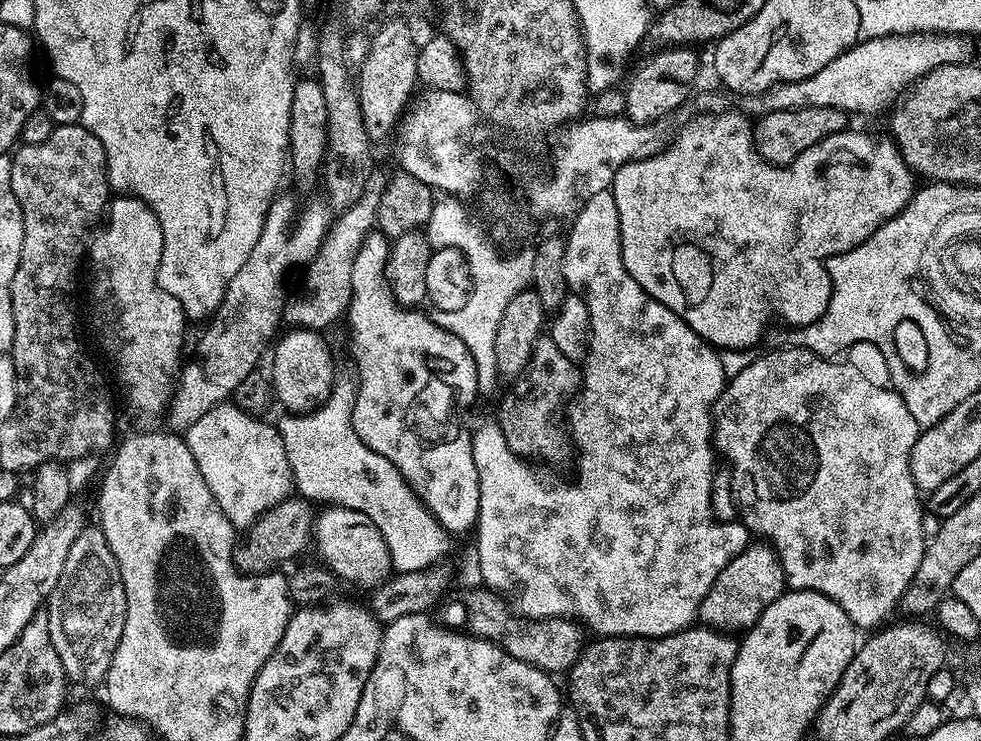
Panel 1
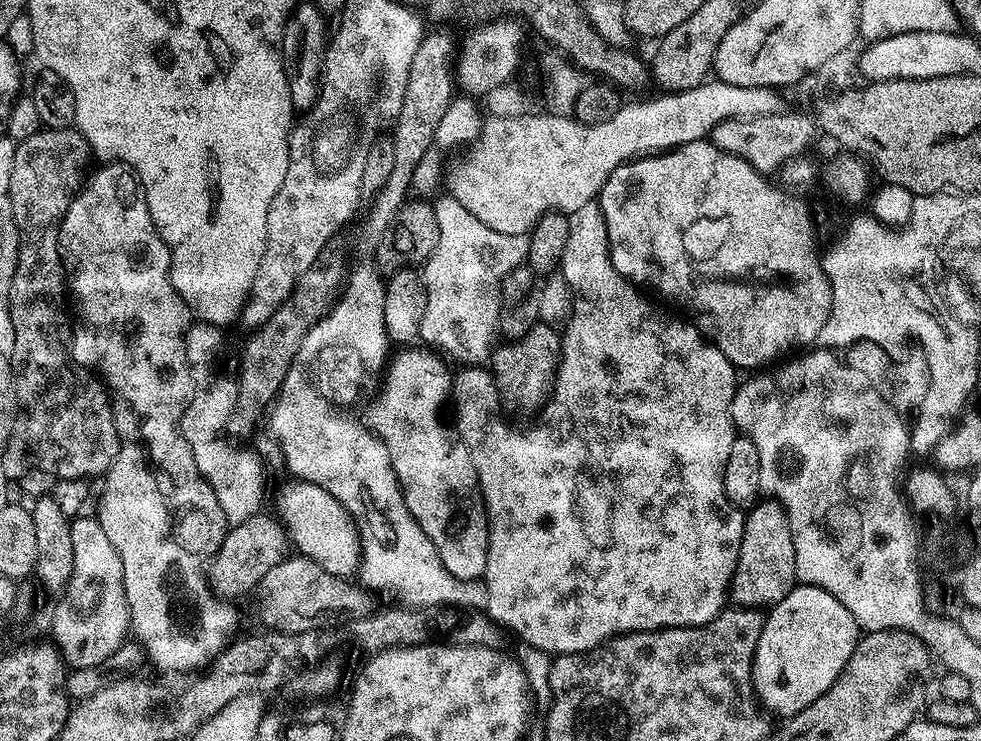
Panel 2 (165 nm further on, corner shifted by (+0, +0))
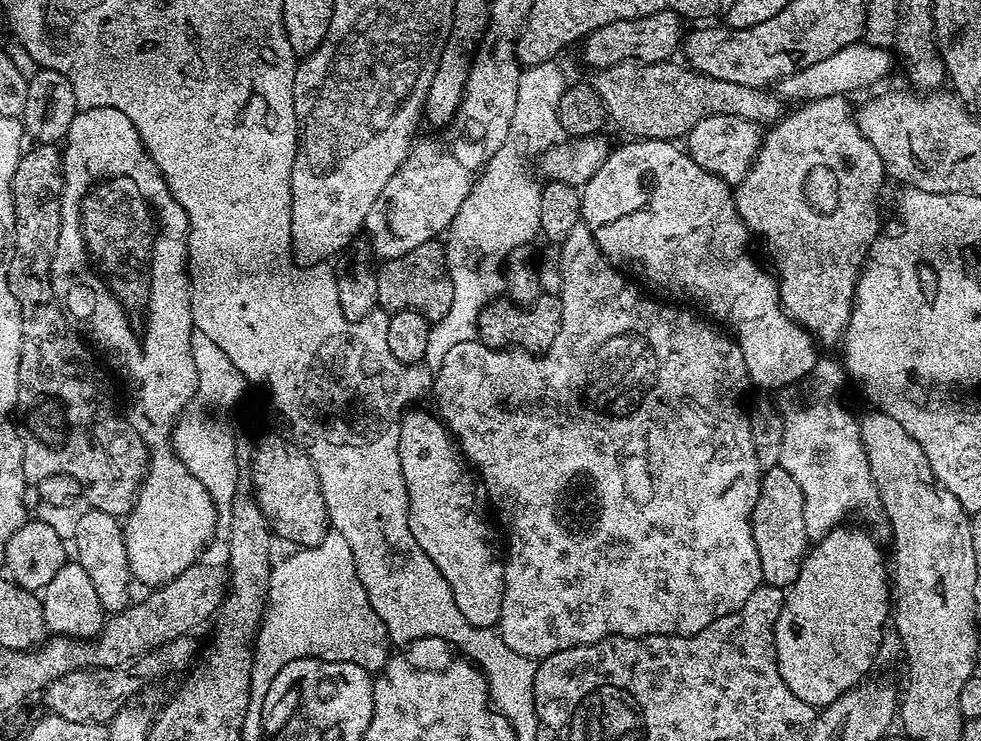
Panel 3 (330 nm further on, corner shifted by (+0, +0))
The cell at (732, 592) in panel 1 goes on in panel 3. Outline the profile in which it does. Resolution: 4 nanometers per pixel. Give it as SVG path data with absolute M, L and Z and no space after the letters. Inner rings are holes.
M782 467L771 468L760 477L758 502L752 511L752 533L754 546L758 546L763 583L785 590L791 588L810 551L810 541L806 534L802 490Z

